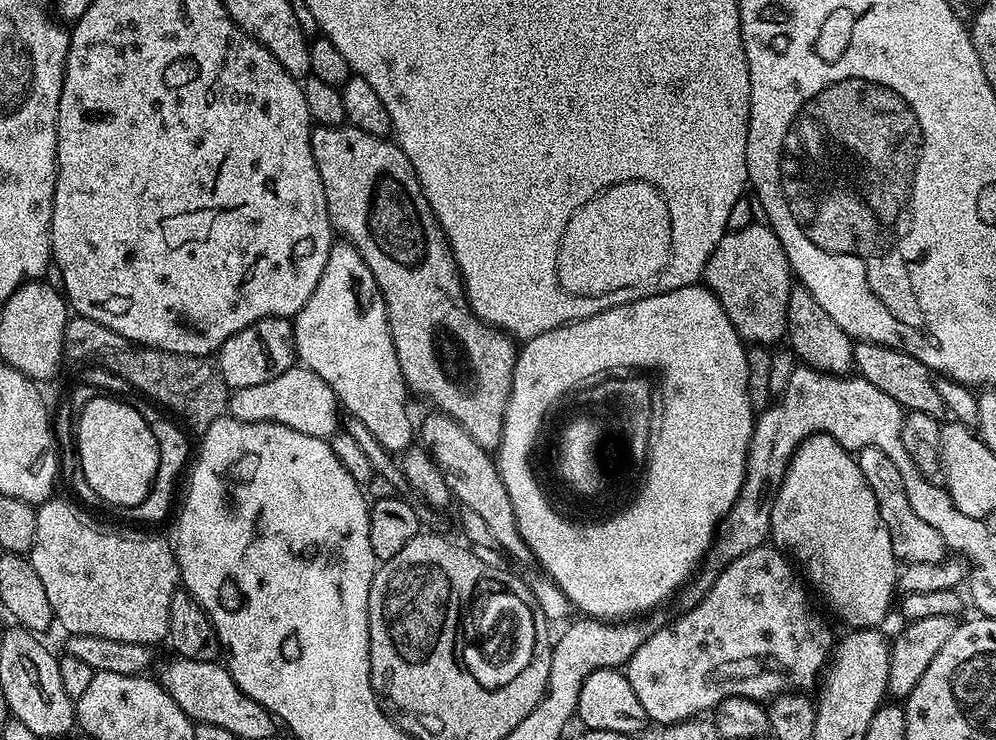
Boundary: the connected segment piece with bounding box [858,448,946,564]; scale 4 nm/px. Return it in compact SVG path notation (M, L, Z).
M877 448L859 449L858 459L862 478L866 478L870 490L874 490L874 498L878 502L882 522L886 522L890 530L890 542L897 561L904 564L925 564L926 562L939 564L946 556L942 537L938 534L938 530L933 530L927 522L922 522L922 518L918 518L918 514L914 514L910 501L906 499L906 486L902 482L902 474L898 474L894 462L890 462L890 458L886 458L886 454L882 454L882 450Z

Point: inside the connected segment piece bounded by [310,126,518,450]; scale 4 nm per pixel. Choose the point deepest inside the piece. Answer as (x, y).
(373, 195)

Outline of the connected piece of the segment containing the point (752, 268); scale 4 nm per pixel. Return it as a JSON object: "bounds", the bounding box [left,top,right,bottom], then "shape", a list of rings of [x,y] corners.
{"bounds":[703,223,794,346],"shape":[[[767,223],[729,230],[704,267],[703,283],[722,302],[741,340],[752,346],[783,341],[788,331],[788,303],[794,287],[792,267],[780,239]]]}

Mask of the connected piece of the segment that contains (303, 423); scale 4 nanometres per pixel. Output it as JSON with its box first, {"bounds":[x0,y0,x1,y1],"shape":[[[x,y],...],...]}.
{"bounds":[227,366,338,438],"shape":[[[293,366],[278,378],[262,382],[258,386],[237,388],[229,395],[227,415],[247,424],[281,424],[290,426],[302,434],[328,438],[337,431],[336,408],[338,401],[332,388],[318,374],[303,366]]]}

